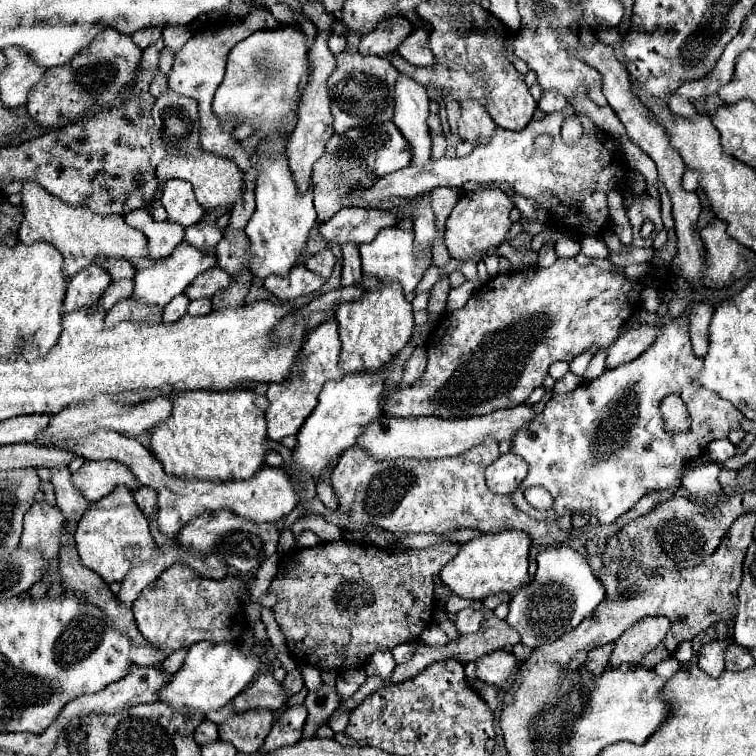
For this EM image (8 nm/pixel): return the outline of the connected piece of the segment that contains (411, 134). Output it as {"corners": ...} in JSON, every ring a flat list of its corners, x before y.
{"corners":[[401,75,395,85,395,115,393,123,413,149,413,165,425,165,431,159,431,133,427,127,429,97,425,87,407,75]]}

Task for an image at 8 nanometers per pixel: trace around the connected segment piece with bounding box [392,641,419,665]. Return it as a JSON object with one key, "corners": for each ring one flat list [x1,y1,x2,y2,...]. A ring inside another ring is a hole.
{"corners":[[419,641,403,643,403,644,397,645,392,650,392,655,397,665,405,663,411,658,414,650,418,646,417,642]]}

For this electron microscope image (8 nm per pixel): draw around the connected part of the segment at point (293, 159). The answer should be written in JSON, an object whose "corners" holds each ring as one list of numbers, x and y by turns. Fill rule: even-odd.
{"corners":[[305,3,303,11,309,15,309,19,313,21,313,25,317,27,317,39,309,49,309,63,311,63,311,77,307,87,303,89,303,103,299,105,297,111,297,127,293,129,291,137,289,137,289,145,287,145,287,157,289,157,289,167,293,169,293,177,297,181,297,185,301,189,307,189,309,185,309,175,311,175,311,167,313,163,323,155,325,143,329,141,329,137,333,135,333,115,331,115,331,105,329,105,329,95,327,95,327,79,335,69,335,57,327,47,327,39,331,35,333,23,335,23,335,15,325,11,321,3]]}

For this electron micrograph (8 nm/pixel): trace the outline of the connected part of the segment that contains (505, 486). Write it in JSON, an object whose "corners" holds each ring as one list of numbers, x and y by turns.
{"corners":[[513,453,499,455,497,461,493,461,485,469,487,487,497,495,513,493,525,479,525,475,527,475,525,461,521,461,521,457,517,457]]}

